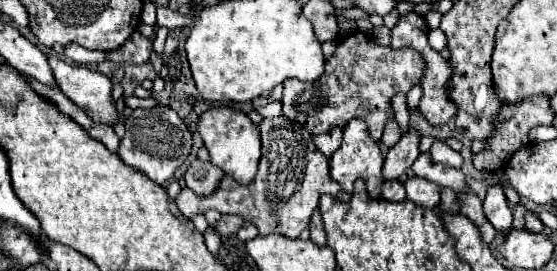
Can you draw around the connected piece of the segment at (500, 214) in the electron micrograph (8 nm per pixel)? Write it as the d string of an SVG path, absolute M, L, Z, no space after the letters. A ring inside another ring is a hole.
M489 186L487 188L487 198L483 202L483 210L487 220L493 224L493 228L499 234L507 234L513 224L513 214L507 206L507 196L503 186Z

